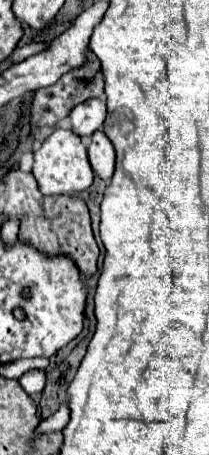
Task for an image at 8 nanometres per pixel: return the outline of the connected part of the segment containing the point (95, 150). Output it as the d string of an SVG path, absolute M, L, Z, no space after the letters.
M96 130L92 134L90 146L88 146L88 158L90 158L90 164L92 164L94 172L100 178L104 178L104 180L112 178L112 172L114 172L114 146L102 130Z

